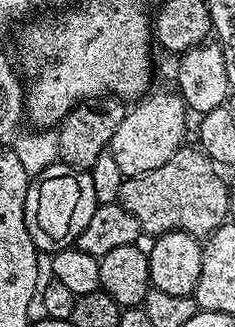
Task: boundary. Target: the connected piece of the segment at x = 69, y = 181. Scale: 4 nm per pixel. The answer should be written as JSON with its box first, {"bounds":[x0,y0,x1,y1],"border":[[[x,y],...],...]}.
{"bounds":[24,161,98,253],"border":[[[61,161],[48,165],[43,172],[31,178],[24,205],[24,221],[28,225],[28,233],[34,246],[39,252],[47,253],[75,246],[88,221],[92,221],[92,213],[98,204],[89,170],[69,167],[67,163]]]}

